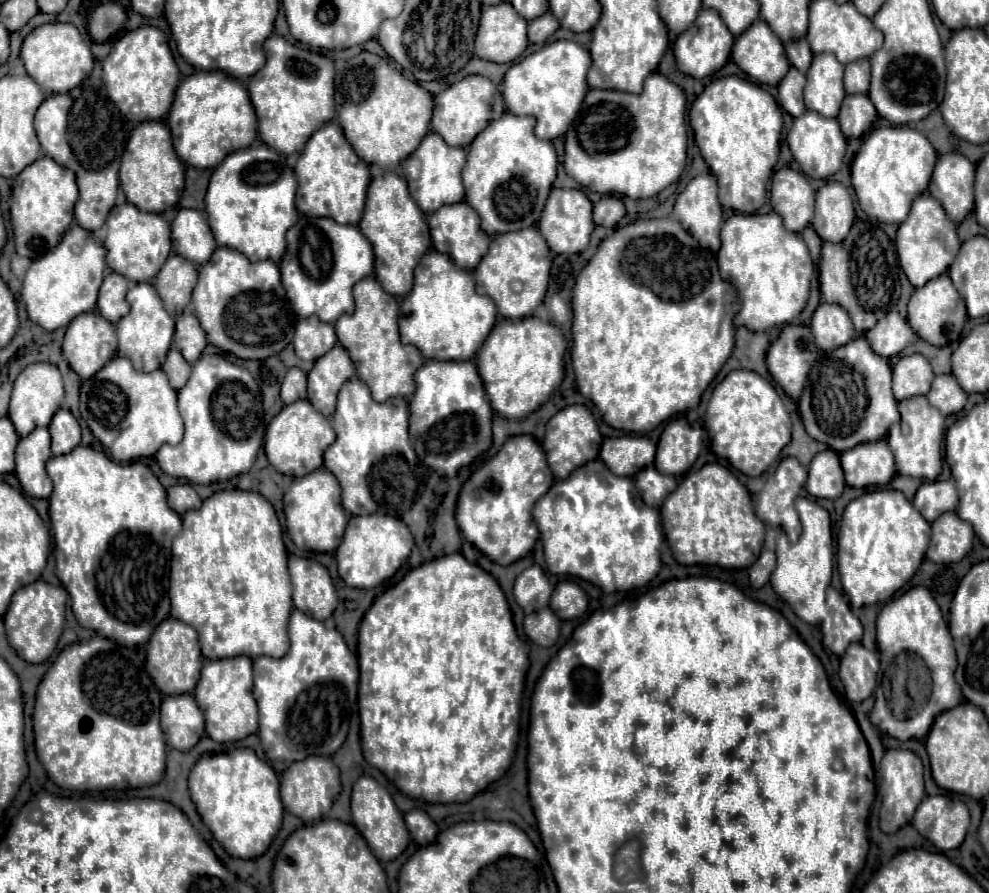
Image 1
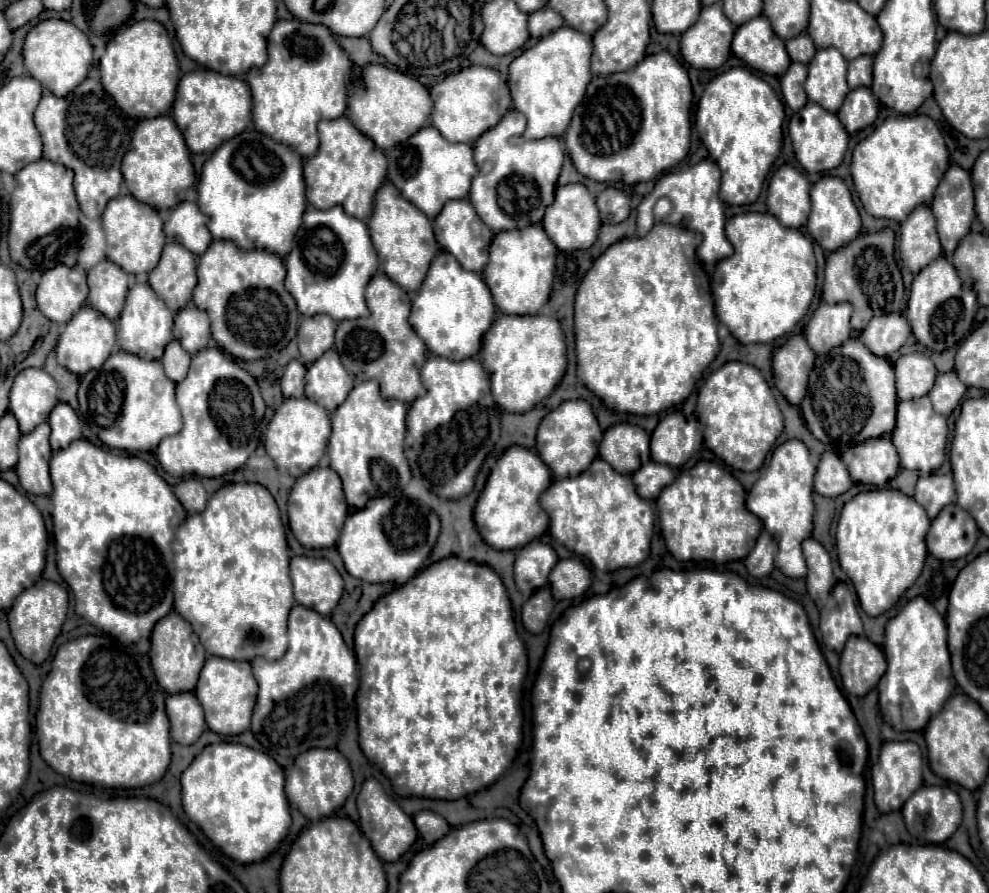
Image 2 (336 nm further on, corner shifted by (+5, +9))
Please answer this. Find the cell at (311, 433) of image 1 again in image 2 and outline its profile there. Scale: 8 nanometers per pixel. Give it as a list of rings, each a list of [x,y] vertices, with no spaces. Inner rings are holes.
[[[289,398],[273,414],[265,432],[265,450],[273,458],[279,470],[287,470],[289,476],[299,478],[315,468],[325,454],[325,446],[331,434],[331,418],[325,408],[311,404],[307,398]]]

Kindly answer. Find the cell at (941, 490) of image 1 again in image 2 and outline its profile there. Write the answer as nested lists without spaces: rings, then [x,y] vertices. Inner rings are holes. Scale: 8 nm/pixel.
[[[929,474],[921,476],[915,486],[915,496],[913,496],[929,514],[933,520],[947,504],[955,500],[955,488],[953,488],[953,478],[949,474]]]

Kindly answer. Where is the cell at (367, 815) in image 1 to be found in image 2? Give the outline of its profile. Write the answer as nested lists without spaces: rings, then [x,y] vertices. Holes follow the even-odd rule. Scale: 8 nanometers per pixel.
[[[369,778],[363,784],[363,788],[357,796],[357,808],[359,808],[359,816],[361,816],[361,830],[371,840],[373,850],[377,852],[377,856],[383,862],[397,862],[417,840],[413,818],[407,816],[399,808],[399,804],[385,794],[383,786],[375,778]]]

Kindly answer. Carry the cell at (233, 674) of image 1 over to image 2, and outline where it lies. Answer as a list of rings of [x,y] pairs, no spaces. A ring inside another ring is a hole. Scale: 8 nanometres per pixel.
[[[209,656],[201,670],[195,696],[201,702],[205,710],[205,722],[213,732],[223,736],[235,736],[245,732],[251,724],[251,712],[255,708],[255,696],[257,696],[257,684],[251,672],[251,664]]]

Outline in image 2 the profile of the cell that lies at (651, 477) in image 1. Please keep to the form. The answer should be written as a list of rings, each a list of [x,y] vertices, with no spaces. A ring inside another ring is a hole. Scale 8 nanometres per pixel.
[[[651,458],[631,478],[633,478],[633,484],[641,498],[655,500],[659,496],[659,492],[675,480],[677,469],[680,473],[681,468],[673,468],[669,464],[655,464],[655,460]]]

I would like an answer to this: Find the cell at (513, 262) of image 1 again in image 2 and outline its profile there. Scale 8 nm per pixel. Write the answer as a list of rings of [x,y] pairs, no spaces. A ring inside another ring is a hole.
[[[531,224],[515,232],[495,234],[489,248],[489,264],[485,268],[485,282],[491,288],[493,300],[501,312],[519,312],[519,316],[531,312],[537,314],[549,300],[555,276],[557,248],[543,232],[541,224]]]

